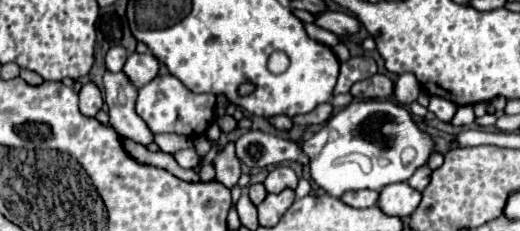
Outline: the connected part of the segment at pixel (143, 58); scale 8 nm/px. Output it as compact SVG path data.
M134 52L134 54L128 56L128 60L126 60L122 70L130 78L130 82L136 88L140 88L140 86L148 84L152 78L156 78L158 68L160 68L160 62L152 52L146 52L146 54Z

